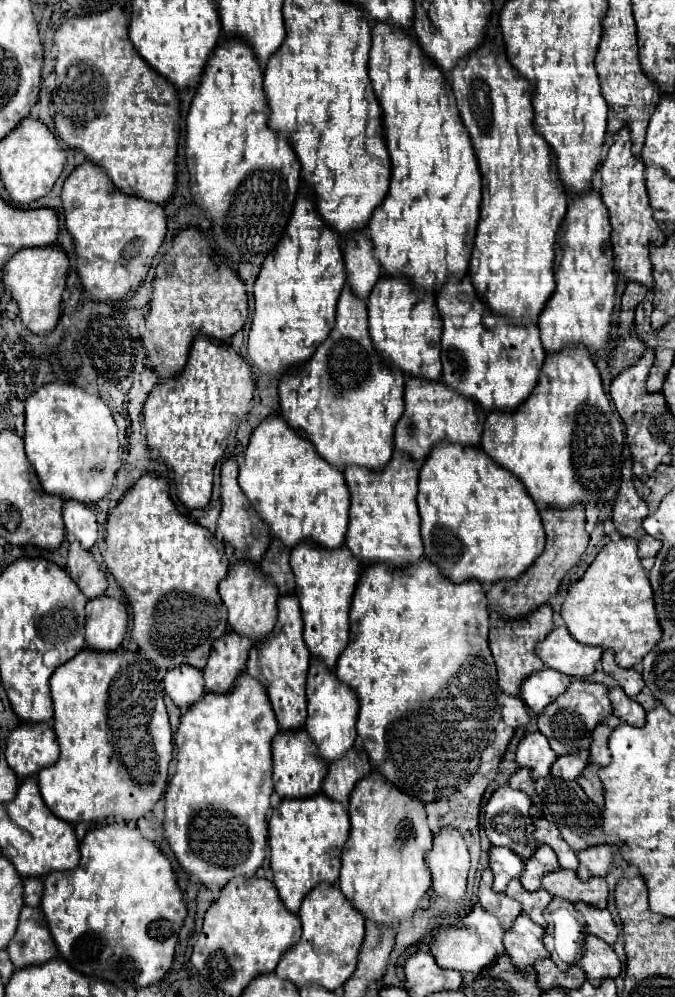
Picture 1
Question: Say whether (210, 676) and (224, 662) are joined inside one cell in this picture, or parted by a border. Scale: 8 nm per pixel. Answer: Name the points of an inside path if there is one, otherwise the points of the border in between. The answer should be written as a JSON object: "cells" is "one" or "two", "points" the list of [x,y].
{"cells":"one","points":[[219,676]]}

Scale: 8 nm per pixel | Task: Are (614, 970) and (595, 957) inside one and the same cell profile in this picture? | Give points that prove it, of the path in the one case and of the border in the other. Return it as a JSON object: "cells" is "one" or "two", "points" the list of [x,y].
{"cells":"one","points":[[614,966]]}

